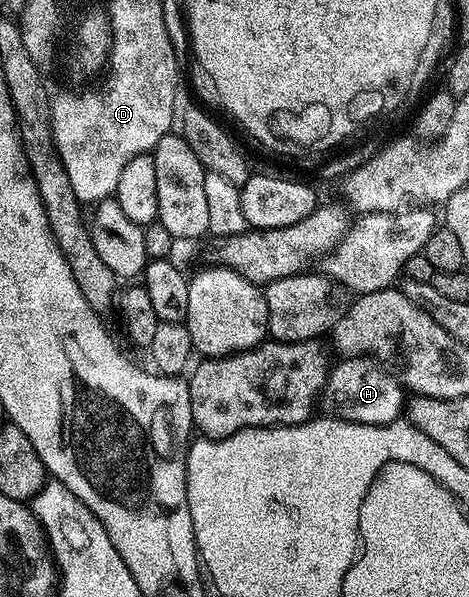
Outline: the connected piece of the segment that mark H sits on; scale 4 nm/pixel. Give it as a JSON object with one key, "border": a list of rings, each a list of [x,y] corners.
{"border":[[[348,355],[331,368],[328,376],[328,387],[326,390],[326,401],[332,404],[331,412],[342,421],[353,421],[363,425],[389,425],[391,421],[397,420],[405,412],[406,397],[404,401],[405,386],[401,378],[396,377],[388,369],[383,369],[381,362],[372,355]]]}

